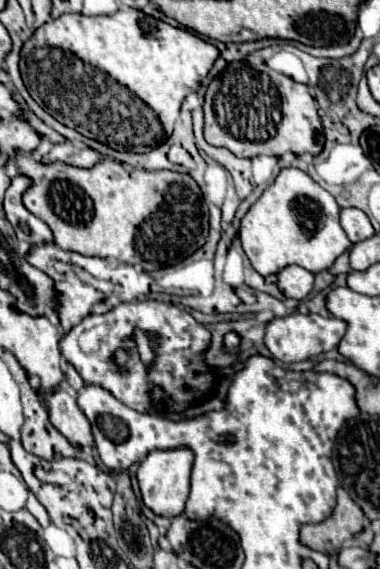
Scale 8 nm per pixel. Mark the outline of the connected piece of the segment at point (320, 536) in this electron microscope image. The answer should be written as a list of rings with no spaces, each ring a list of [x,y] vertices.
[[[337,487],[337,505],[321,523],[311,523],[301,527],[299,541],[305,547],[315,551],[329,551],[339,549],[343,541],[351,535],[357,535],[363,529],[363,511],[359,505],[351,501],[343,487]]]

